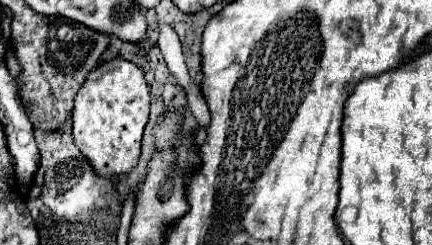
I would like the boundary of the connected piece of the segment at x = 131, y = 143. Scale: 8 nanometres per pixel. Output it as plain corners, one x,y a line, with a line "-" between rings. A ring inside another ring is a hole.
114,58
100,64
96,70
92,70
92,74
88,74
88,78
84,80
84,86
74,98
74,110
72,110
74,132
72,134
74,134
76,146
88,156
88,160
92,162
92,166
100,176
112,178
116,174
126,174
134,170
140,156
142,132
148,122
148,110
150,110
150,88
144,80
144,70
134,62
124,58

